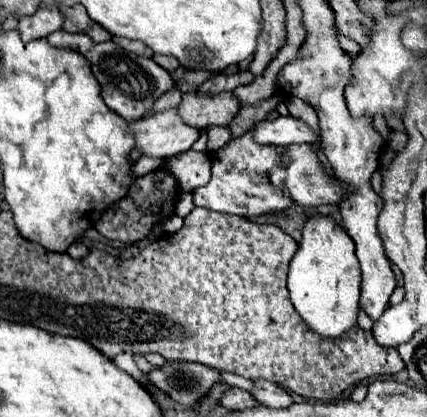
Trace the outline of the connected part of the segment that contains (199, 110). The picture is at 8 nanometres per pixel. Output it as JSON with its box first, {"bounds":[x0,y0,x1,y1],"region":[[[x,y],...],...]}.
{"bounds":[178,92,240,128],"region":[[[192,92],[182,96],[178,110],[186,124],[194,128],[208,128],[230,124],[240,106],[240,100],[234,98],[232,92],[220,92],[220,96],[200,96]]]}

